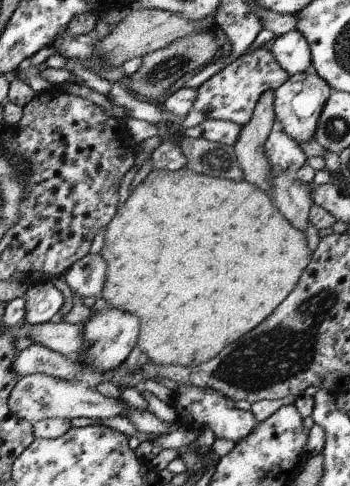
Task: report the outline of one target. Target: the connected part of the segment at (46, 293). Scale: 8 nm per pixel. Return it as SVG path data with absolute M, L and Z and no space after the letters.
M46 281L42 285L28 286L26 324L36 325L50 321L65 303L62 291L52 282Z

